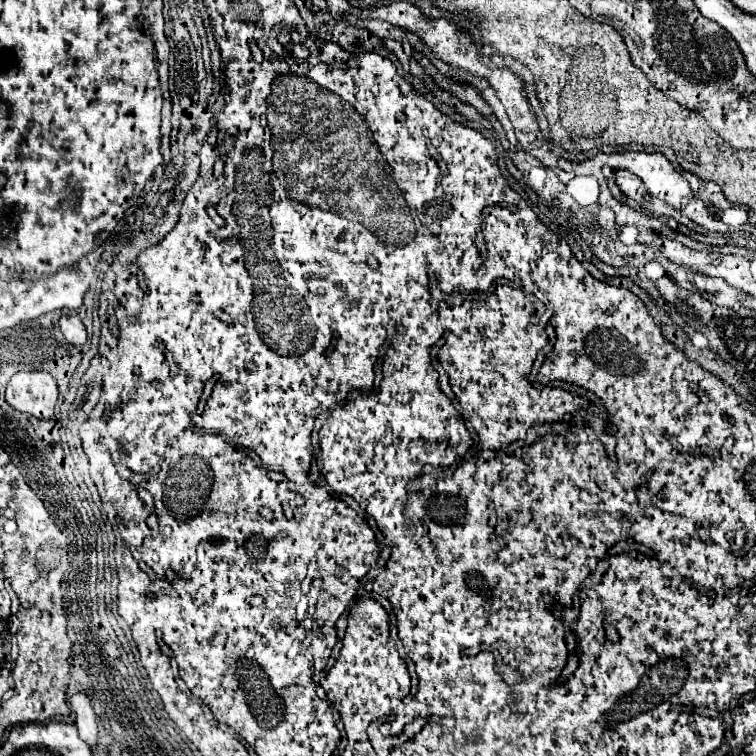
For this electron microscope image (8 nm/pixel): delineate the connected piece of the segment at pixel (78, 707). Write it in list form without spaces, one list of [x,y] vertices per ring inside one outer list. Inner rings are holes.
[[[74,694],[70,698],[70,708],[74,710],[80,738],[86,744],[96,746],[98,744],[98,732],[96,732],[96,720],[94,720],[94,710],[90,706],[90,700],[84,694]]]

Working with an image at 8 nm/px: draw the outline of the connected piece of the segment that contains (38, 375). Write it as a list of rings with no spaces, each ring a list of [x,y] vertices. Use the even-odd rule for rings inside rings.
[[[18,372],[6,388],[6,402],[40,420],[54,416],[58,386],[48,372]]]

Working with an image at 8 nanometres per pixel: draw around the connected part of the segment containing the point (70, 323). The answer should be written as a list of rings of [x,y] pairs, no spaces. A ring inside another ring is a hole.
[[[64,312],[60,318],[60,330],[64,334],[64,338],[74,344],[74,346],[82,346],[86,342],[86,328],[84,324],[78,320],[78,316],[74,312]]]

